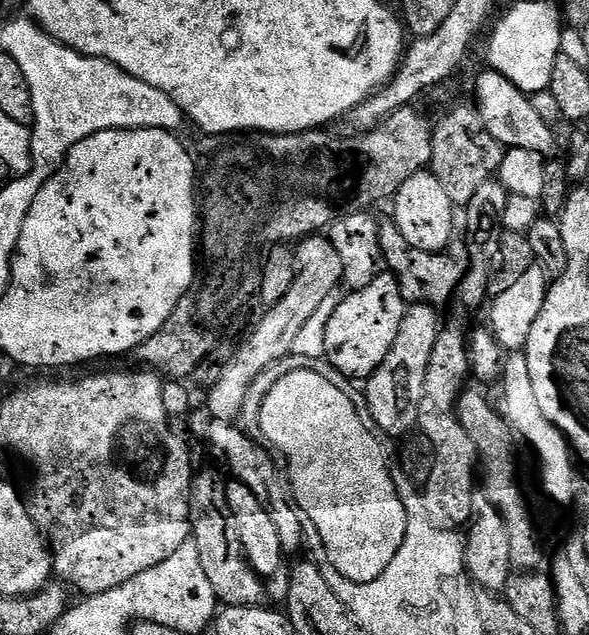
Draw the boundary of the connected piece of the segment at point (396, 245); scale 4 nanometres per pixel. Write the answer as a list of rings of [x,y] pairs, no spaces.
[[[383,219],[379,221],[379,252],[381,254],[382,260],[385,262],[386,268],[397,279],[397,283],[401,287],[401,295],[403,296],[404,302],[406,302],[407,305],[434,305],[436,307],[442,307],[442,305],[445,304],[446,301],[450,299],[450,297],[452,300],[452,298],[456,296],[459,283],[465,272],[464,266],[462,264],[459,266],[458,263],[450,257],[450,252],[444,251],[441,253],[430,253],[429,251],[421,251],[421,247],[413,247],[413,243],[408,243],[405,239],[405,235],[401,235],[401,231],[395,226],[394,220],[387,219],[387,221],[385,221],[385,219]]]

